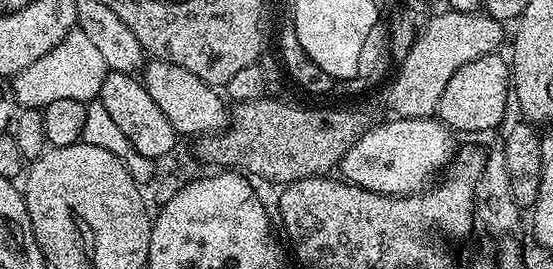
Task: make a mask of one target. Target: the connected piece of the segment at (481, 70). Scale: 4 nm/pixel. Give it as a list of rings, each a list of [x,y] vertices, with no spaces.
[[[502,55],[482,56],[469,66],[461,66],[453,78],[449,78],[449,86],[445,86],[445,94],[439,103],[438,119],[456,133],[487,132],[495,128],[503,120],[507,112],[507,96],[513,92],[511,65]]]

